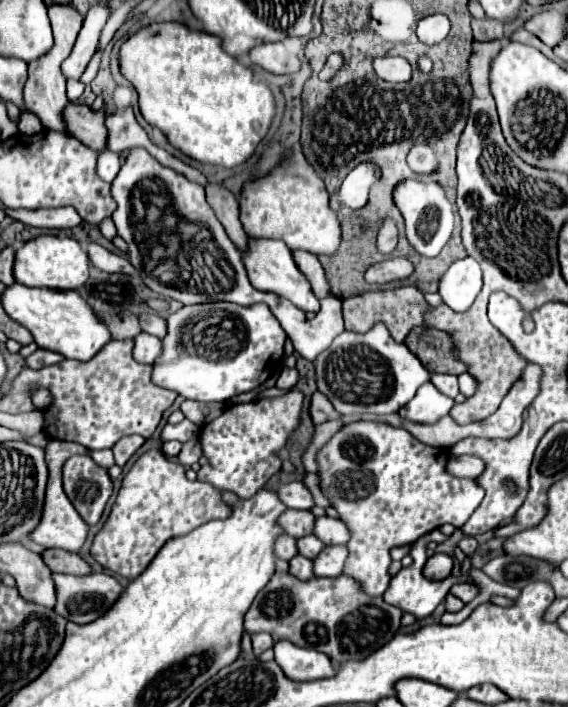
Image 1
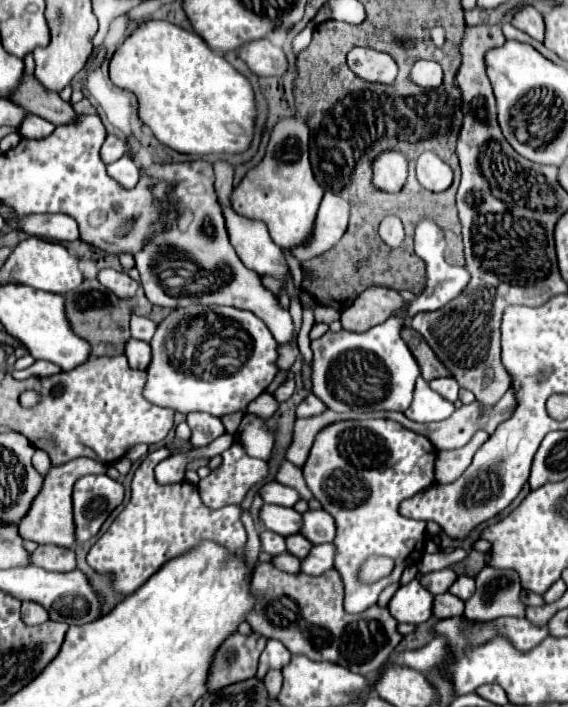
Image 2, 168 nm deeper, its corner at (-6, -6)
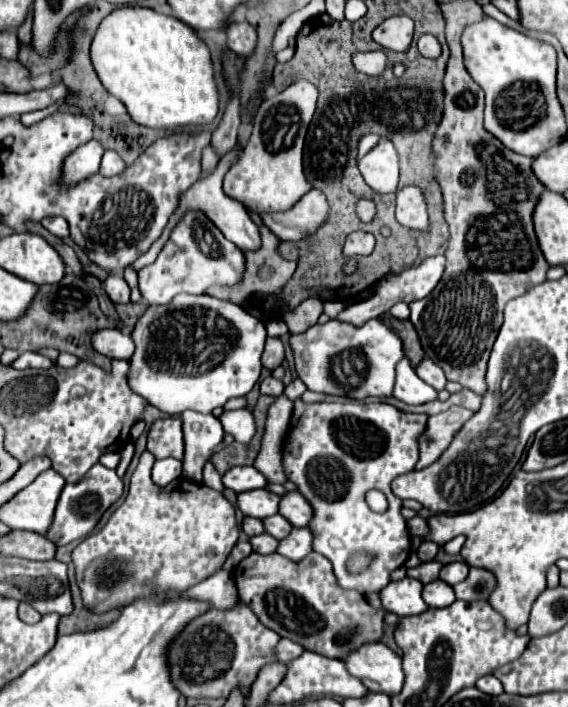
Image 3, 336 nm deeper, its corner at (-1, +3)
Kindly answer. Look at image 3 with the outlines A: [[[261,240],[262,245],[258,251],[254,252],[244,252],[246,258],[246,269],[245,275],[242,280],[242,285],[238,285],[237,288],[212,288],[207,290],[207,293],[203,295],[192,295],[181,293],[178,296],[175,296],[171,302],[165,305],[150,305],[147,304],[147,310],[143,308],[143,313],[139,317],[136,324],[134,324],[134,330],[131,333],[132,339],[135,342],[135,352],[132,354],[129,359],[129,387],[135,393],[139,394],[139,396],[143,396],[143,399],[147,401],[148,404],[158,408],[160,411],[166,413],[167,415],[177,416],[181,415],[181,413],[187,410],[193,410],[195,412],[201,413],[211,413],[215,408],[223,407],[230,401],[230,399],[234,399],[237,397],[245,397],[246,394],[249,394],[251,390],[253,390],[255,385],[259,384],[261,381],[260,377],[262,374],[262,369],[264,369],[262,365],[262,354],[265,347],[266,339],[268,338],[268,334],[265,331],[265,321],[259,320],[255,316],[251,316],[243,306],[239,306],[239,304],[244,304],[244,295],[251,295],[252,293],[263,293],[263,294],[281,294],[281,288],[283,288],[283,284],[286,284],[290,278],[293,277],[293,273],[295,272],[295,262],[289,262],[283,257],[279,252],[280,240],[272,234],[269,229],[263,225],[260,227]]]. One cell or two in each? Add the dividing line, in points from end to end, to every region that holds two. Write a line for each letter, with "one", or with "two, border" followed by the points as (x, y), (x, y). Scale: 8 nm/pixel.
A: two, border (205, 293), (222, 299), (238, 304)

